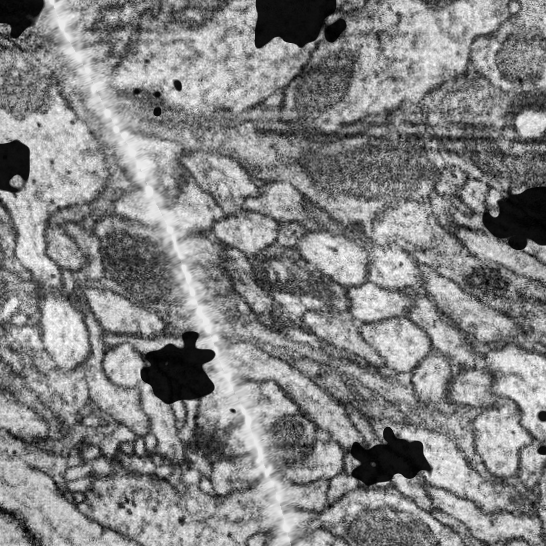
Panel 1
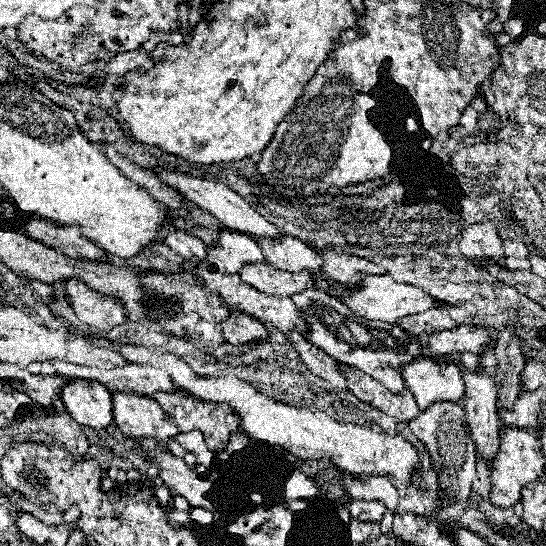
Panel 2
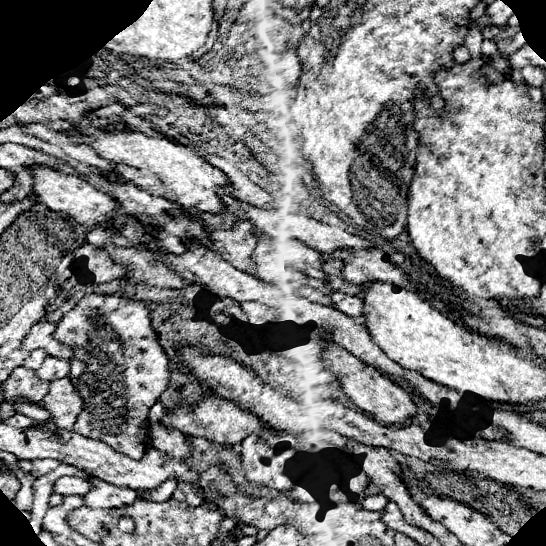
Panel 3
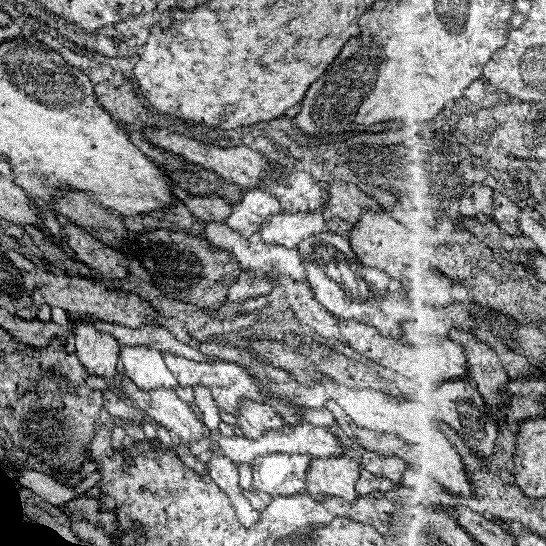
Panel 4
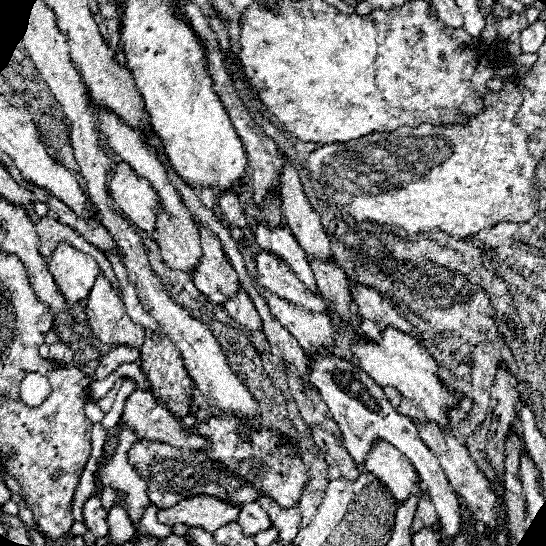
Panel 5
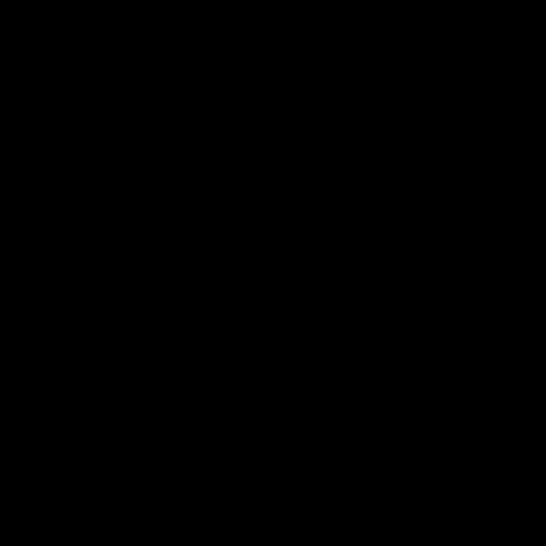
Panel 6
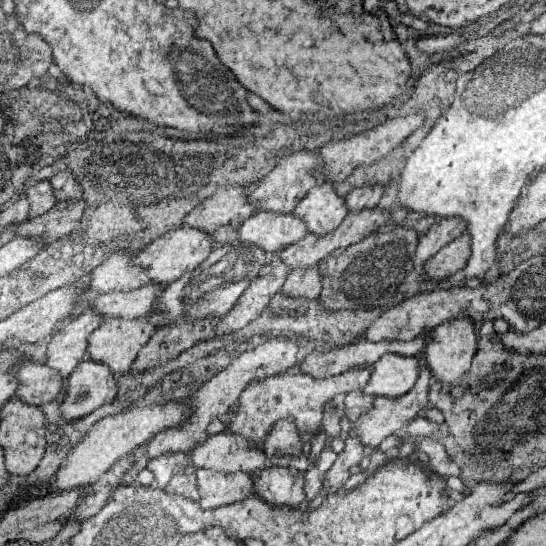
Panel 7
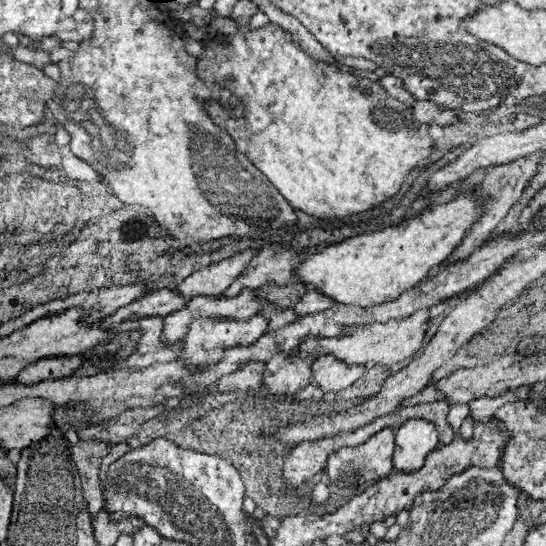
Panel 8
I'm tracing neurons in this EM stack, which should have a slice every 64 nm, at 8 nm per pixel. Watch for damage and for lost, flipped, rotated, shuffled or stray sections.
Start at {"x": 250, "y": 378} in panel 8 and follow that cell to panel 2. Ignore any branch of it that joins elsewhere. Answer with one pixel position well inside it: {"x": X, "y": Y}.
{"x": 242, "y": 327}

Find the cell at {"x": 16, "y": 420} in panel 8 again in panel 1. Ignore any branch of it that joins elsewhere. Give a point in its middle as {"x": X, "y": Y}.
{"x": 401, "y": 343}

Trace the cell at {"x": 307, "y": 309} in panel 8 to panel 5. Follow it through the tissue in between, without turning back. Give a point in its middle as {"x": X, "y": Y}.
{"x": 229, "y": 203}

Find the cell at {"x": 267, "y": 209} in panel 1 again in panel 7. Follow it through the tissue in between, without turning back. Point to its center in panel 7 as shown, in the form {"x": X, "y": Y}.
{"x": 229, "y": 206}

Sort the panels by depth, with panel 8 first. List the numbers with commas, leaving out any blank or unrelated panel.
8, 3, 5, 2, 4, 7, 1

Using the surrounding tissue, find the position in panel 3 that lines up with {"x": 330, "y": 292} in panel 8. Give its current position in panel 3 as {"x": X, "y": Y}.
{"x": 358, "y": 310}

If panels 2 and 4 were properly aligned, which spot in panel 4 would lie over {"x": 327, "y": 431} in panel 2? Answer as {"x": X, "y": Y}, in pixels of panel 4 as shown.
{"x": 335, "y": 392}

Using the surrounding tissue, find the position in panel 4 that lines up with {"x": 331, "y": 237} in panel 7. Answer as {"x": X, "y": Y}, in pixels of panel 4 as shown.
{"x": 230, "y": 233}

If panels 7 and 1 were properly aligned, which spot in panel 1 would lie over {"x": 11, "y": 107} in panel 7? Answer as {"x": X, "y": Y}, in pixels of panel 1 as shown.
{"x": 509, "y": 110}

